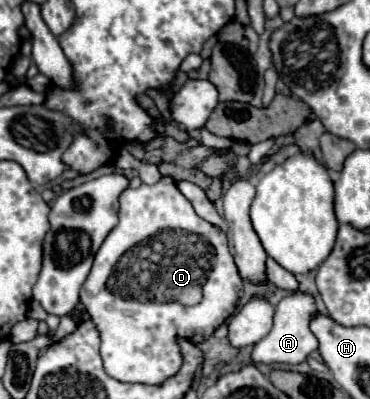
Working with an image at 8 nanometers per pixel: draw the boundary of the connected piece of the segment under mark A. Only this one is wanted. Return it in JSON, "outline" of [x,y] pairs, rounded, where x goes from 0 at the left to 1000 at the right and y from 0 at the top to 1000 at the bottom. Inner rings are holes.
{"outline":[[[795,732],[762,747],[741,777],[741,817],[724,832],[724,842],[714,842],[703,857],[686,862],[676,907],[681,912],[811,912],[832,902],[832,892],[859,872],[854,842],[832,822],[832,807],[849,782],[854,782],[849,752],[822,732]]]}

